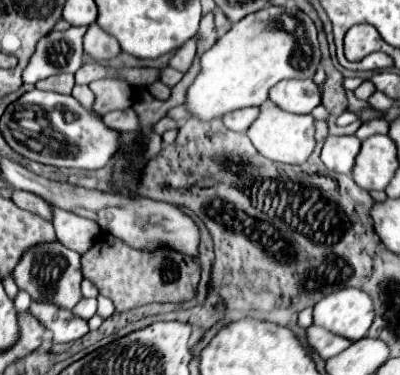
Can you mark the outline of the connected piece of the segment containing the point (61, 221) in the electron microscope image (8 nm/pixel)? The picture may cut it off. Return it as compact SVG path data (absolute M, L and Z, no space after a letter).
M51 205L51 211L53 211L53 227L57 231L59 243L63 243L69 249L75 249L77 253L85 253L95 243L95 237L101 233L95 221L85 219L73 211L55 205Z

